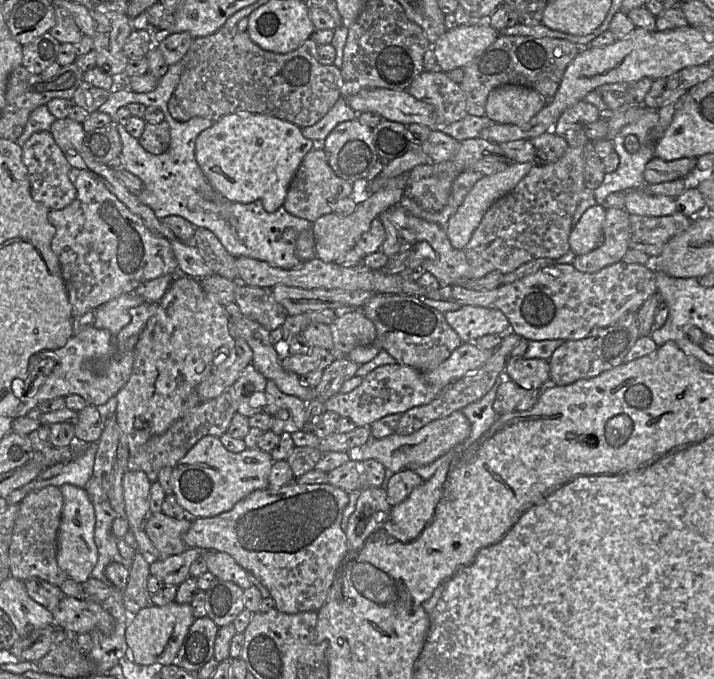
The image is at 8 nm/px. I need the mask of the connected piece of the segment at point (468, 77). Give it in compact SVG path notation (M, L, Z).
M500 35L479 56L463 67L464 77L459 86L466 97L467 114L484 116L489 93L507 84L532 88L541 95L545 103L551 102L567 66L580 50L578 45L564 39Z

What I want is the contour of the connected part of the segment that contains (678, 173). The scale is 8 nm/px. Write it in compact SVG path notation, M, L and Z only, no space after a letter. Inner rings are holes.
M654 157L646 165L643 173L646 185L659 184L686 178L692 174L697 164L697 158L681 158L664 161Z

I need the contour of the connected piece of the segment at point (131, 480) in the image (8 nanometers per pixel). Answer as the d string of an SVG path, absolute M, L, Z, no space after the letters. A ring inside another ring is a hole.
M128 470L123 476L123 497L128 523L135 535L138 549L151 563L160 558L159 552L145 532L150 511L151 482L143 471Z

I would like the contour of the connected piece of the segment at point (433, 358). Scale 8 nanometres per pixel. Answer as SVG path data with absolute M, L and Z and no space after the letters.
M376 294L361 310L374 323L376 339L381 349L387 351L397 364L415 368L420 372L434 369L463 344L445 320L444 314L425 305L418 297Z

